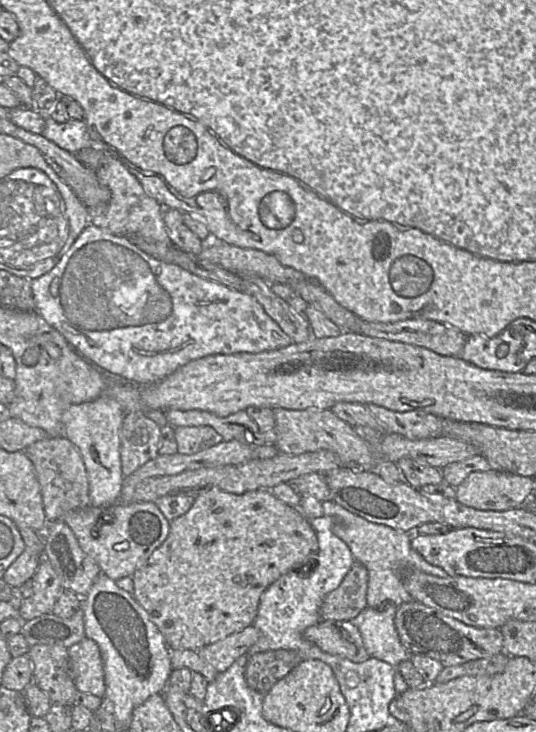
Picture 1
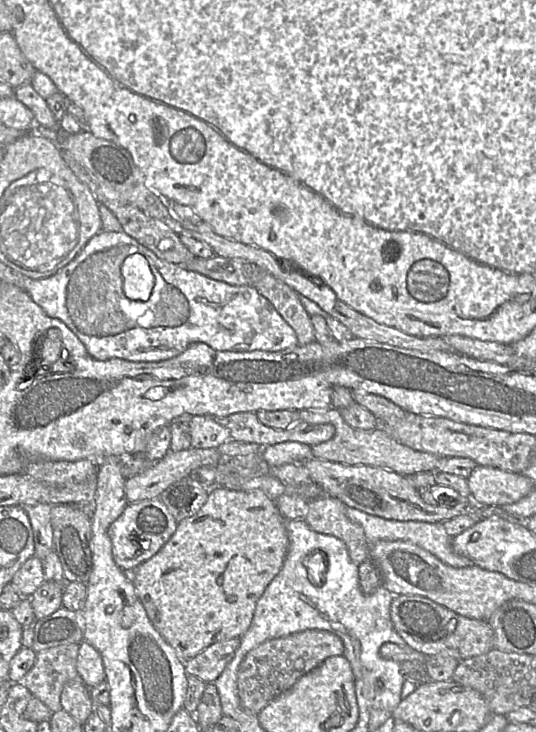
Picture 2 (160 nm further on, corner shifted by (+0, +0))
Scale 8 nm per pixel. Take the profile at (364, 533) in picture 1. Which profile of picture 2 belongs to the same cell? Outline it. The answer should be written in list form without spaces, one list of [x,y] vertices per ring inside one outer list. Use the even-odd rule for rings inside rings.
[[[349,507],[346,508],[346,515],[353,523],[360,525],[363,528],[365,537],[370,545],[380,540],[409,541],[430,552],[449,566],[462,568],[474,565],[471,559],[458,555],[453,551],[451,544],[452,537],[447,534],[443,523],[386,520]]]

